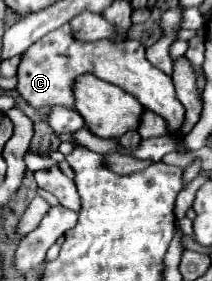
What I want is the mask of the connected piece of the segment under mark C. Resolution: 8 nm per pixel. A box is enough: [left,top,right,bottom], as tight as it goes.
[17,23,185,133]

